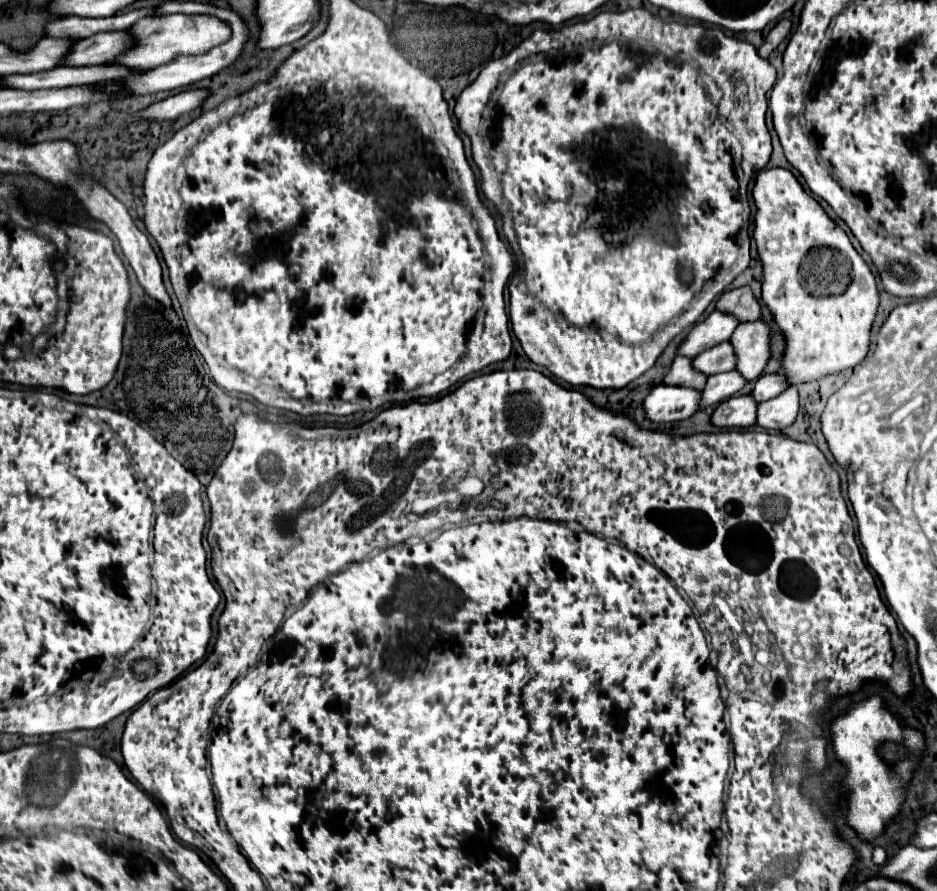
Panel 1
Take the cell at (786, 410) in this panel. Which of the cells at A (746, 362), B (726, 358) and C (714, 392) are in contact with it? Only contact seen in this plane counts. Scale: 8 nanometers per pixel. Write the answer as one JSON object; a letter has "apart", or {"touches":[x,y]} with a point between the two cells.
{"A":"apart","B":"apart","C":"apart"}

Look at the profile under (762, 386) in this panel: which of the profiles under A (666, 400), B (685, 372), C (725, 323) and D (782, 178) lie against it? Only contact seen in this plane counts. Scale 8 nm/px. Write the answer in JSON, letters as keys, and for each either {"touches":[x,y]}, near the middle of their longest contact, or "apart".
{"A":"apart","B":"apart","C":"apart","D":{"touches":[786,377]}}

